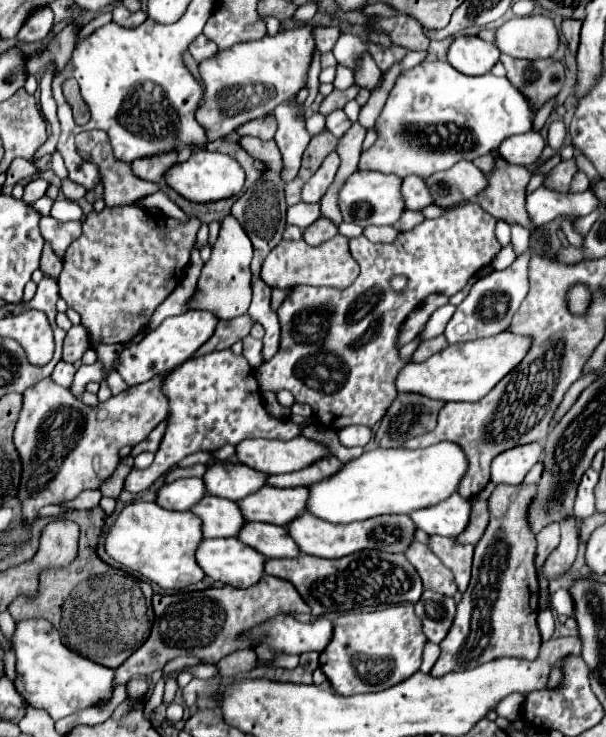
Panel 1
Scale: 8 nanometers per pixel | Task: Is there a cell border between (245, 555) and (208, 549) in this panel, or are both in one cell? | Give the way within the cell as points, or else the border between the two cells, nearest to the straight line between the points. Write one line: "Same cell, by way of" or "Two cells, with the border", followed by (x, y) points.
Same cell, by way of (215, 559)

